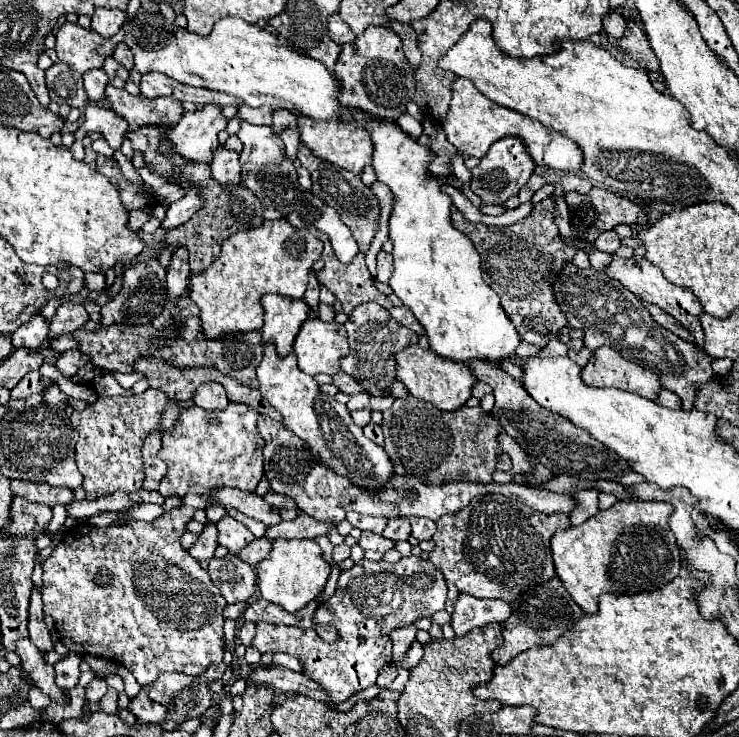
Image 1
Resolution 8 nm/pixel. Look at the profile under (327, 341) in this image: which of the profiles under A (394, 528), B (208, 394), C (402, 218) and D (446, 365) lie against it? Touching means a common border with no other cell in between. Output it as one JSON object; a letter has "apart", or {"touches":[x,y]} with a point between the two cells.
{"A":"apart","B":"apart","C":"apart","D":"apart"}

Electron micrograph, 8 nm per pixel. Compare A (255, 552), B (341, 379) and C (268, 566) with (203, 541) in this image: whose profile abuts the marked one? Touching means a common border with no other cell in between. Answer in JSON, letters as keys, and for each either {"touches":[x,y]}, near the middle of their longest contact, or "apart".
{"A":"apart","B":"apart","C":"apart"}

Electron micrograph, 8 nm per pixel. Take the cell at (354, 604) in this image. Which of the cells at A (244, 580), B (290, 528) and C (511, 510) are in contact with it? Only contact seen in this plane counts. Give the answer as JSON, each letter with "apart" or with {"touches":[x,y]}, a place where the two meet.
{"A":"apart","B":"apart","C":{"touches":[438,570]}}

